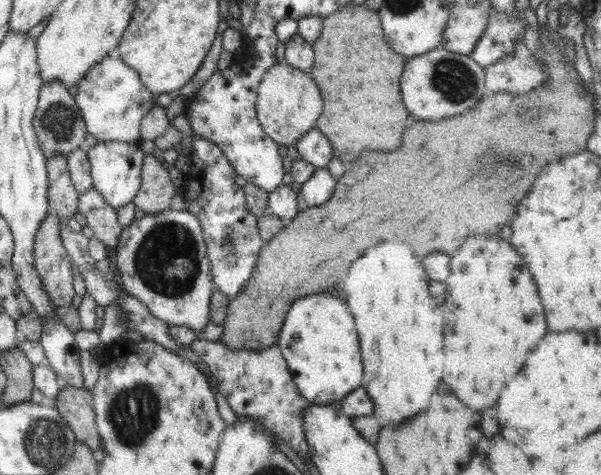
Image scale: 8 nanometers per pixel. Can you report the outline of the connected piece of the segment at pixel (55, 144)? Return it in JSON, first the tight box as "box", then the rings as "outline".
{"box":[32,81,87,160],"outline":[[[60,81],[42,84],[32,126],[47,160],[52,159],[54,155],[66,156],[70,152],[85,146],[87,130],[84,119],[77,107],[75,96],[70,95]]]}

